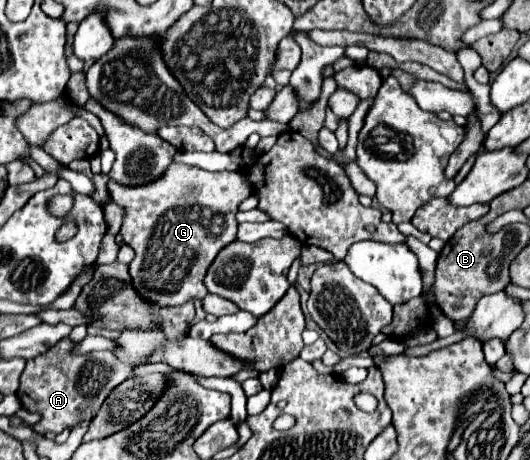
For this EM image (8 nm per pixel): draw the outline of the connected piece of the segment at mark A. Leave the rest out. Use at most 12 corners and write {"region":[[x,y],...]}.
{"region":[[67,338],[27,360],[17,398],[41,436],[91,420],[133,376]]}

